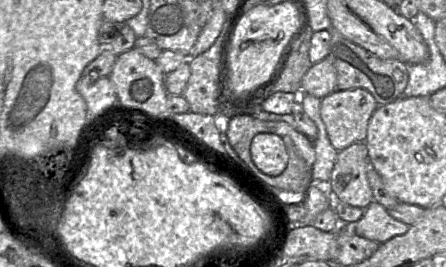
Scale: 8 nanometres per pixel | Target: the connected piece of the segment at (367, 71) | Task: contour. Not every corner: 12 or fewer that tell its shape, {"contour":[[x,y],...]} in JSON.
{"contour":[[331,32],[337,90],[366,89],[378,105],[400,98],[408,64],[381,59]]}

